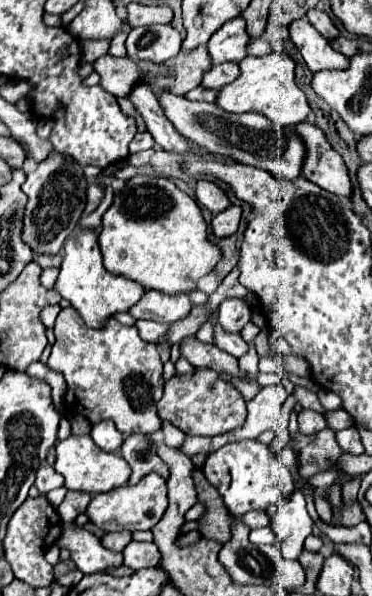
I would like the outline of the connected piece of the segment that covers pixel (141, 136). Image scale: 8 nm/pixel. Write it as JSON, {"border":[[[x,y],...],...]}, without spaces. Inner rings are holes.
{"border":[[[138,133],[132,141],[130,141],[130,153],[138,153],[144,149],[152,149],[154,139],[148,133]]]}

